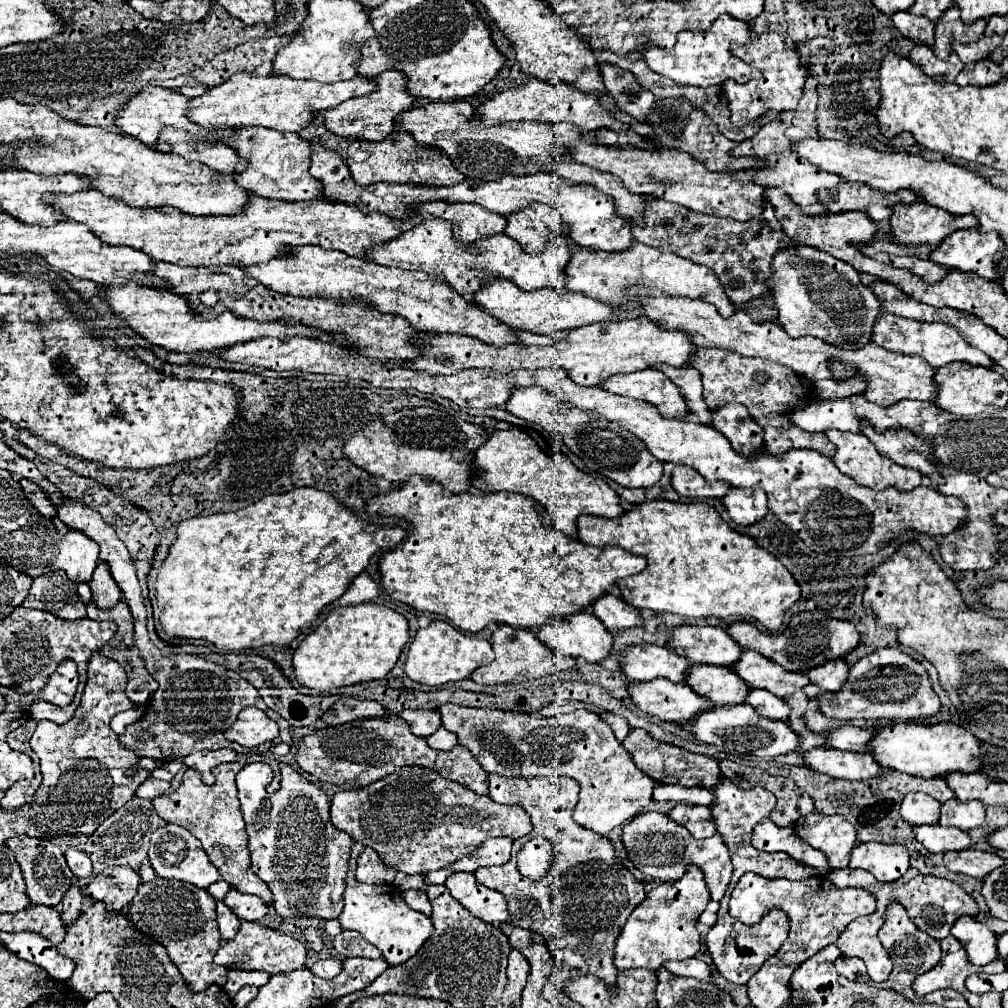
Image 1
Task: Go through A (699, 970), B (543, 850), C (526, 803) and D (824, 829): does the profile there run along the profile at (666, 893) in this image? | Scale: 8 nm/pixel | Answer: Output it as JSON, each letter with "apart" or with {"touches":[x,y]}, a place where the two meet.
{"A":{"touches":[677,960]},"B":"apart","C":{"touches":[621,932]},"D":"apart"}

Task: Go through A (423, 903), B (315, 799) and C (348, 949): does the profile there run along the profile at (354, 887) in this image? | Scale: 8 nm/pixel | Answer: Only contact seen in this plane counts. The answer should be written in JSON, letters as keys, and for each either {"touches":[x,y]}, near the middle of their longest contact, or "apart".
{"A":{"touches":[408,905]},"B":{"touches":[344,880]},"C":{"touches":[366,939]}}

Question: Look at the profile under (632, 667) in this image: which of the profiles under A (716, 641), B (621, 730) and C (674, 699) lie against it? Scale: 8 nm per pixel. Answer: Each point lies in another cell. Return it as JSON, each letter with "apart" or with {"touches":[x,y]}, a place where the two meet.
{"A":{"touches":[677,654]},"B":"apart","C":{"touches":[657,678]}}

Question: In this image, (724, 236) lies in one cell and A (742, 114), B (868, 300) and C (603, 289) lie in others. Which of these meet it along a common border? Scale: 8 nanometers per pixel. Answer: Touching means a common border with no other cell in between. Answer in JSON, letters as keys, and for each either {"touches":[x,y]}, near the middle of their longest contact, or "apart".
{"A":"apart","B":{"touches":[772,267]},"C":{"touches":[693,263]}}

